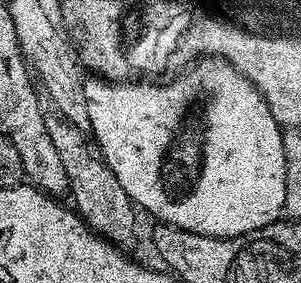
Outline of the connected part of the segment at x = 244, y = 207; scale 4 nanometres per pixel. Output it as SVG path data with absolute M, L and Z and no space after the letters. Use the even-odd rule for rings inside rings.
M223 68L217 69L216 76L219 76L218 90L222 96L216 92L210 92L203 100L198 100L195 104L192 97L158 90L151 82L130 84L131 82L107 82L102 78L90 78L94 80L87 79L83 90L84 97L87 98L89 131L92 133L93 143L105 158L112 174L116 174L116 182L120 182L120 186L124 186L130 199L141 211L143 208L144 211L151 212L155 216L153 218L155 221L171 224L180 230L188 230L212 238L232 238L233 236L246 236L249 232L260 230L264 226L275 223L283 215L285 194L283 129L276 122L268 102L262 97L262 91L247 76L239 78L235 72L228 72Z

